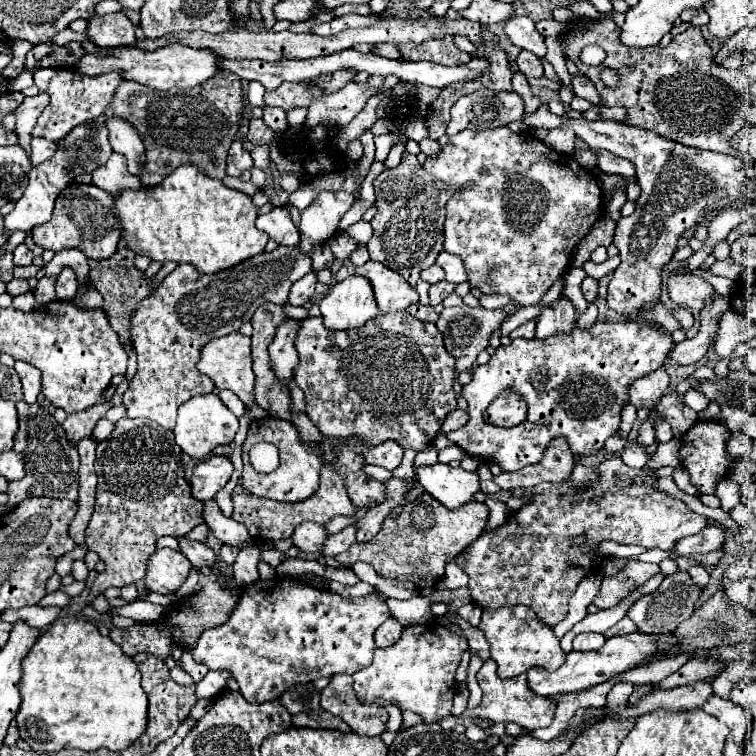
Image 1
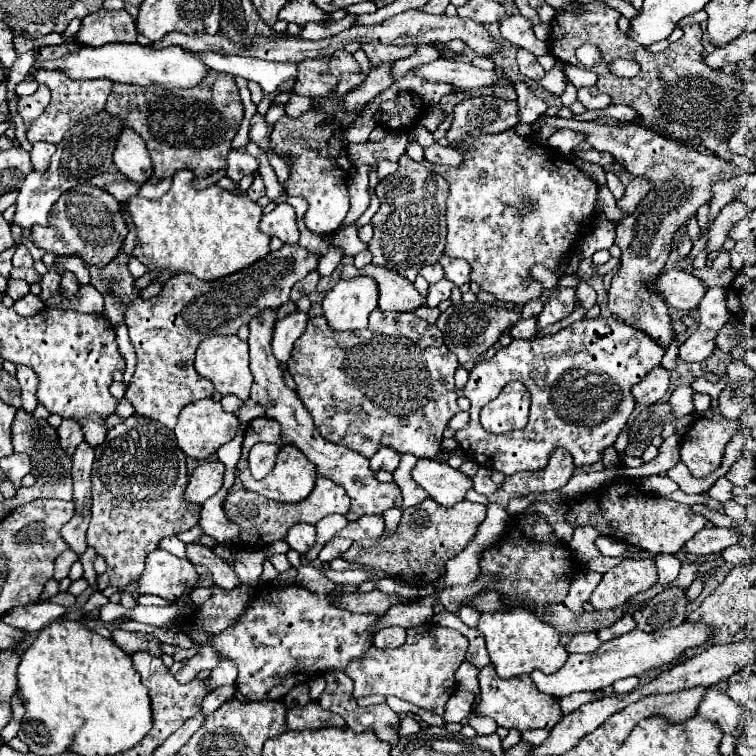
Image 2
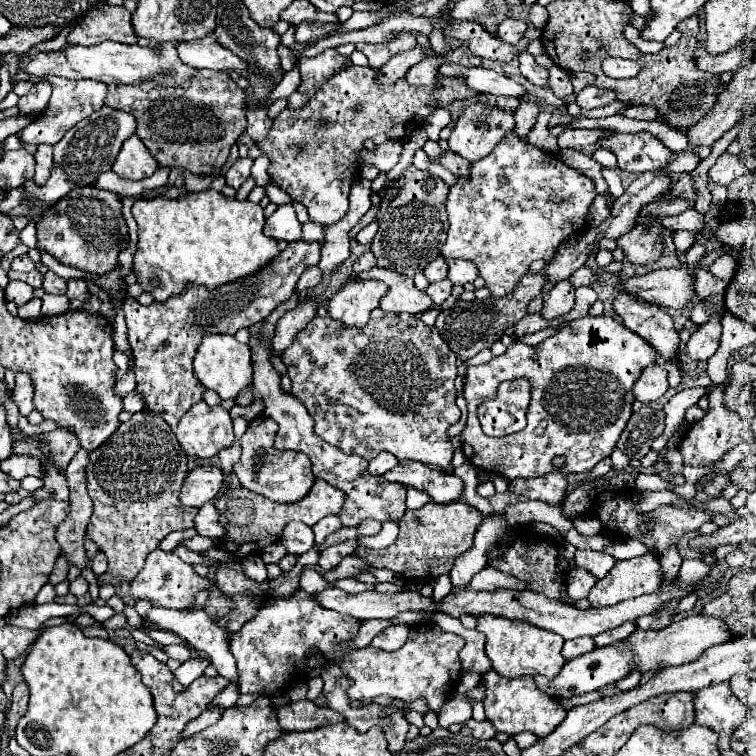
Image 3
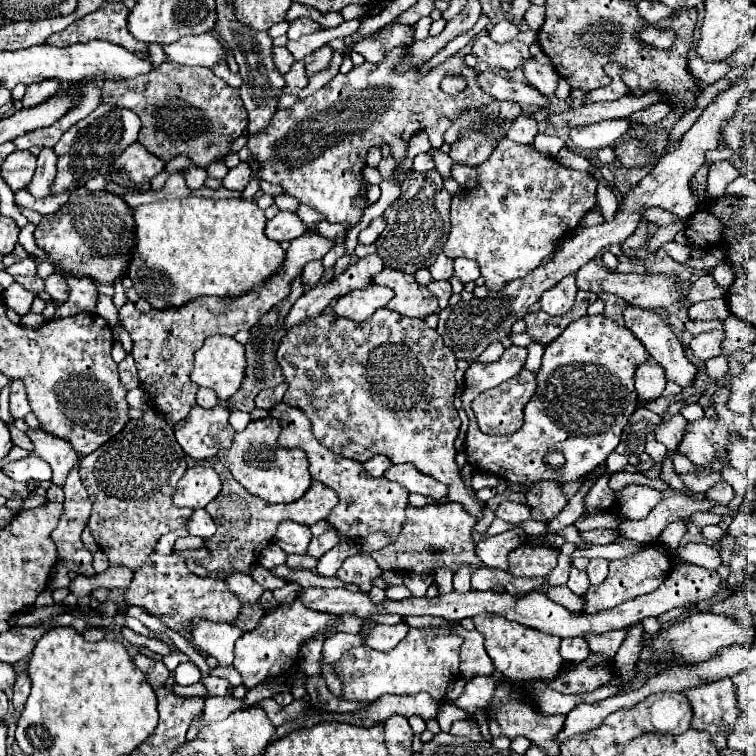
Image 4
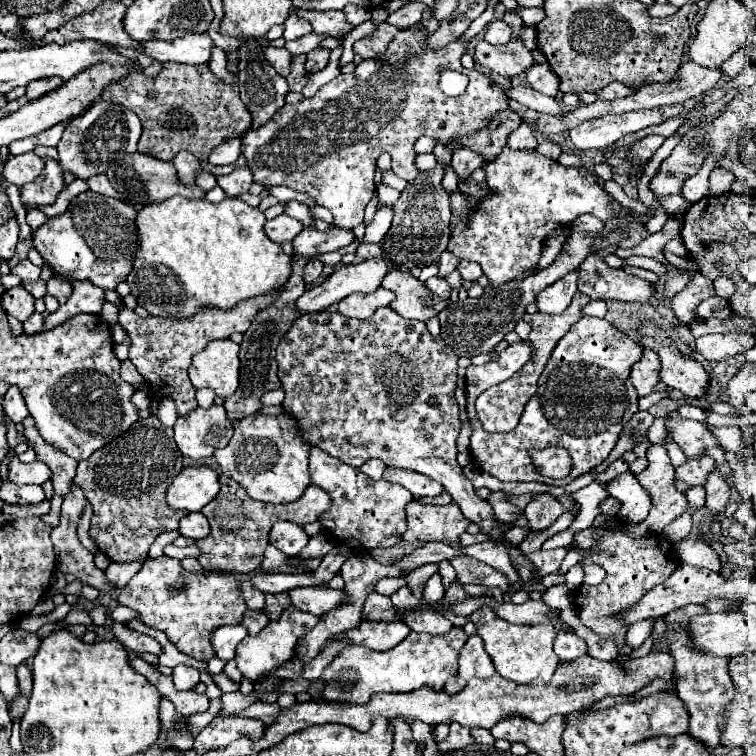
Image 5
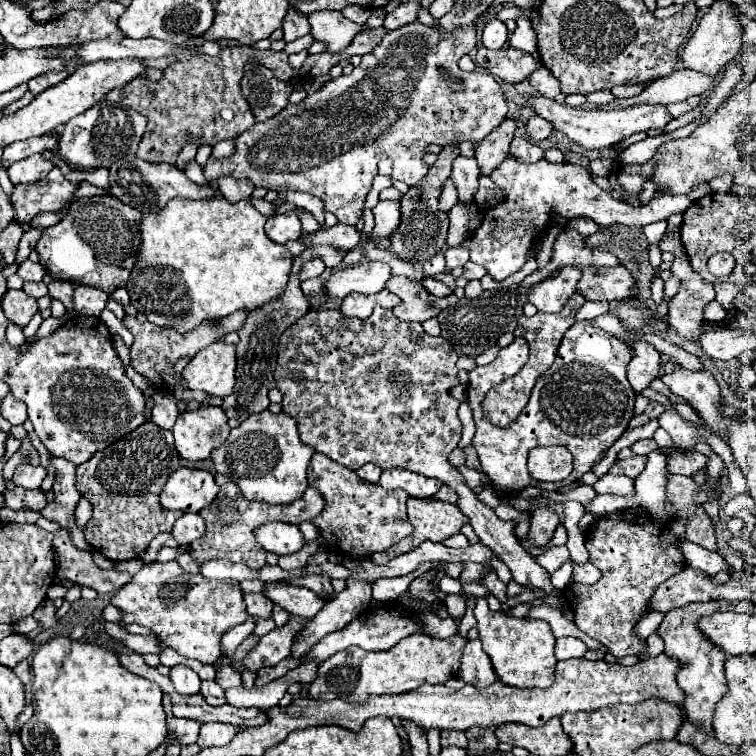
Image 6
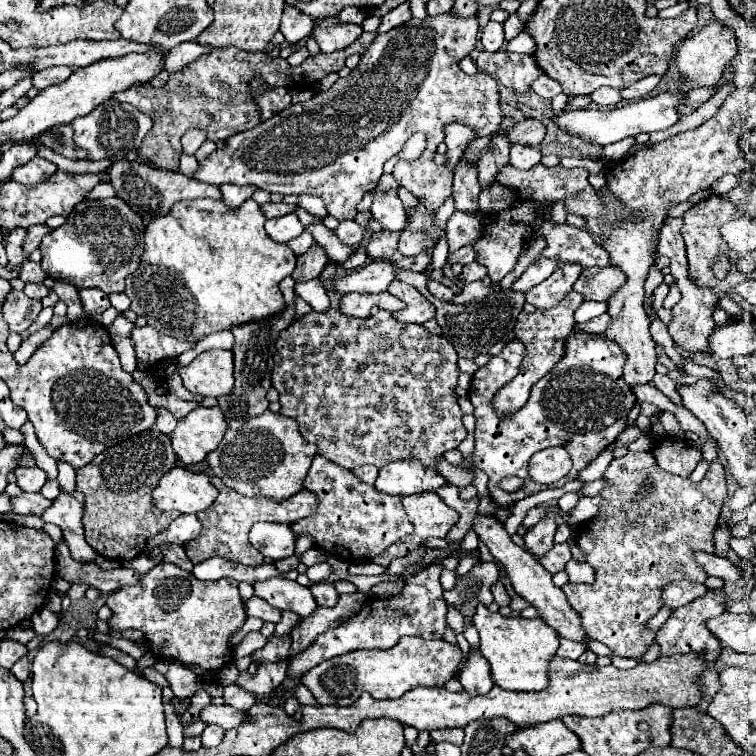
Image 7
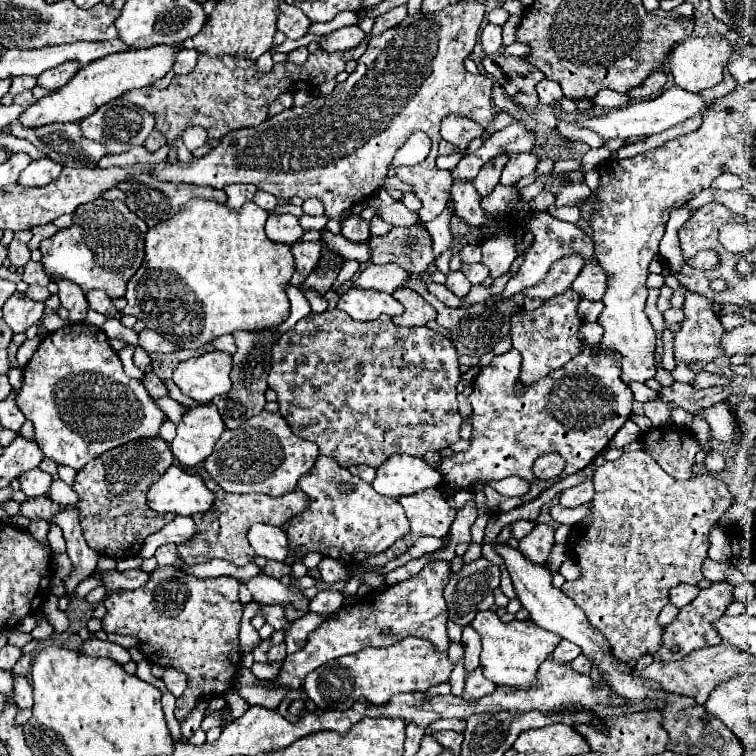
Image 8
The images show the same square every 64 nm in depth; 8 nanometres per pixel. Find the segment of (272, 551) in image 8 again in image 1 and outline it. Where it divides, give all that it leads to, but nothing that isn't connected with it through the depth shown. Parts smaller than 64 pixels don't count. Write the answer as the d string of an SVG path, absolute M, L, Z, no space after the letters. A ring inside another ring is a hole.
M314 522L300 524L300 528L296 528L292 534L292 544L296 548L300 548L302 552L312 552L312 554L320 554L324 540L326 540L324 528Z

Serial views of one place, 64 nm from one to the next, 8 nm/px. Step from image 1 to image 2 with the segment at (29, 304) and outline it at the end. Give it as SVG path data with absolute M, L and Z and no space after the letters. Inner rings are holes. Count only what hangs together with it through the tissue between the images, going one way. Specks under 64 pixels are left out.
M28 294L24 300L18 300L18 302L14 304L14 310L16 310L20 316L34 316L34 314L38 314L42 308L44 308L44 302L42 302L38 296L34 296L34 294Z

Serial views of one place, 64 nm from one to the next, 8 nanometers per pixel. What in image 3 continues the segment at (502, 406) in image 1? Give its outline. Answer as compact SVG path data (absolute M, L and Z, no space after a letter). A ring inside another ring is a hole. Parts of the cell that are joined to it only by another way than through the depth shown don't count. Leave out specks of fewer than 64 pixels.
M516 378L504 382L496 396L484 400L478 406L478 420L484 434L506 436L520 432L526 426L526 408L530 404L530 382L526 378Z

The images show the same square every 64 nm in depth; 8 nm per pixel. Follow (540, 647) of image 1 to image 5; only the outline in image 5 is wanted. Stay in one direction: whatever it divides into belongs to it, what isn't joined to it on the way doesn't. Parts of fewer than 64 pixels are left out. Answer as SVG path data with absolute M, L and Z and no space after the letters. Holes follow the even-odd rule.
M488 604L476 610L470 616L470 620L476 624L478 636L484 640L484 650L490 654L494 668L500 676L516 684L530 684L534 680L542 680L544 684L550 684L552 674L560 664L558 656L552 650L552 642L556 638L556 630L552 624L534 624L534 626L512 624L496 616L496 612Z

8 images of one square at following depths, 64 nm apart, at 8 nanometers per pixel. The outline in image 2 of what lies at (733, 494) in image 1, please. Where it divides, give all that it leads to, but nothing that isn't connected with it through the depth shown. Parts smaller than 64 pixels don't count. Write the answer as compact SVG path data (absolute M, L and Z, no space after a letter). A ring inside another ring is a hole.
M718 478L714 486L708 490L708 496L714 498L716 502L726 502L726 500L732 500L732 488L734 484L728 478Z

